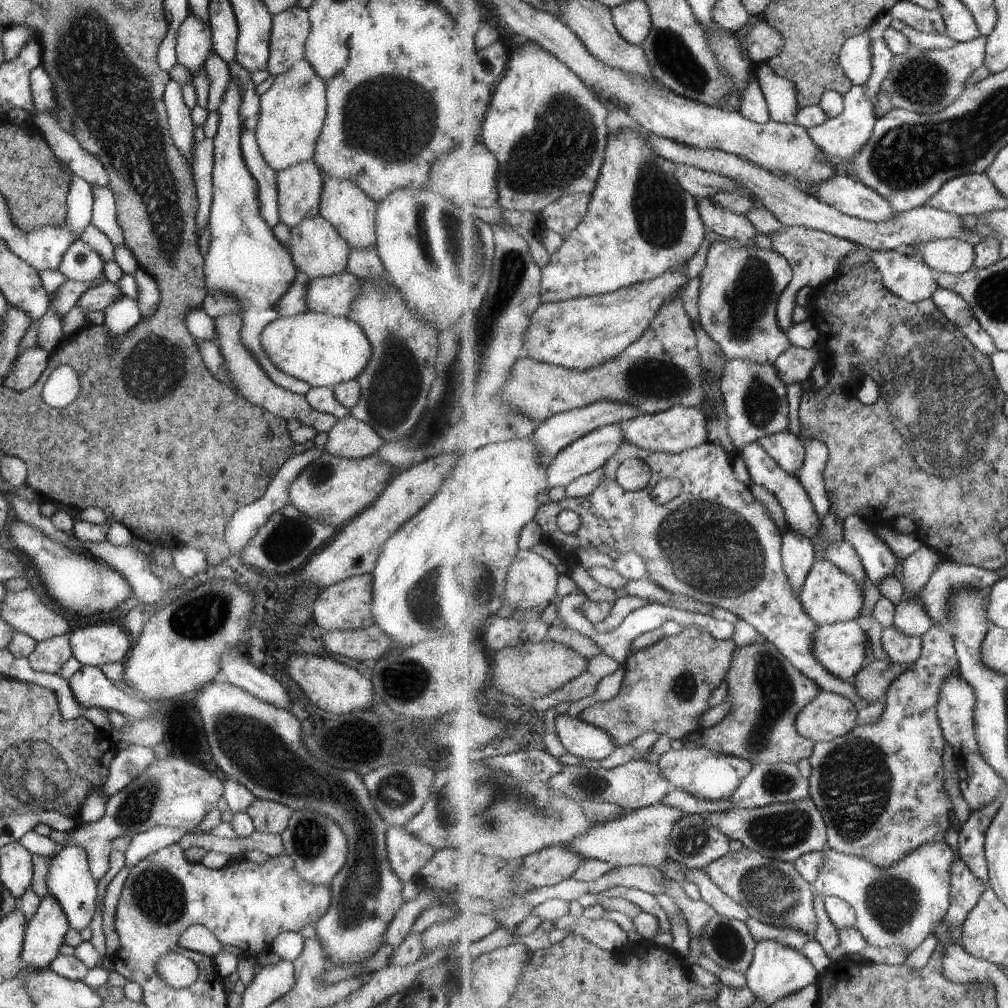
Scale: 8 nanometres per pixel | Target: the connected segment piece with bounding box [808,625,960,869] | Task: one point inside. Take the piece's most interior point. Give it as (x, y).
(881, 788)

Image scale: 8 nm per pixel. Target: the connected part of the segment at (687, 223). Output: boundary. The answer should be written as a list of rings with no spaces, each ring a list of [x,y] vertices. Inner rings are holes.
[[[623,129],[622,131],[615,131],[610,134],[601,174],[599,175],[596,187],[591,194],[592,199],[590,200],[588,213],[585,215],[583,222],[562,241],[560,248],[550,256],[549,264],[542,268],[543,303],[559,304],[560,302],[569,299],[578,299],[579,297],[589,298],[608,295],[615,291],[639,284],[642,281],[653,280],[668,270],[676,269],[677,267],[686,268],[687,262],[693,258],[693,254],[695,254],[695,252],[701,248],[701,244],[705,242],[705,236],[707,236],[705,232],[708,231],[708,228],[700,215],[696,198],[692,194],[689,194],[677,180],[677,167],[676,163],[667,160],[665,157],[662,157],[659,153],[655,152],[652,142],[635,129]]]

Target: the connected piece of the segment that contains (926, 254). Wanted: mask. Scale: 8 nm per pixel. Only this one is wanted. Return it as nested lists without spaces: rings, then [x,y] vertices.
[[[943,239],[913,245],[934,272],[961,274],[975,267],[974,244],[961,239]]]

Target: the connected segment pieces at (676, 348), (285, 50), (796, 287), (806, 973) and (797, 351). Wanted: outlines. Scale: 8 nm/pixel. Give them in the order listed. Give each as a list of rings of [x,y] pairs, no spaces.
[[[681,296],[670,303],[665,304],[650,325],[645,334],[636,343],[627,347],[618,357],[607,361],[603,365],[592,367],[584,371],[570,369],[549,363],[542,363],[525,357],[519,359],[513,367],[504,387],[501,388],[501,398],[509,403],[515,411],[519,410],[541,426],[552,416],[566,413],[575,409],[585,408],[602,400],[614,400],[622,403],[630,402],[639,407],[647,415],[654,415],[661,411],[668,411],[674,406],[700,408],[704,396],[702,380],[704,368],[702,356],[698,348],[695,324],[689,318],[689,314],[683,308]]]
[[[295,5],[271,15],[266,71],[270,74],[254,87],[260,97],[269,89],[274,77],[304,58],[304,42],[309,32],[307,10]]]
[[[788,226],[784,231],[775,235],[767,235],[774,246],[774,250],[781,256],[784,256],[791,264],[794,272],[792,283],[781,295],[778,303],[778,323],[781,330],[787,332],[794,322],[794,308],[796,304],[797,293],[806,286],[819,289],[824,286],[828,280],[835,278],[838,265],[861,248],[872,250],[869,247],[862,247],[855,241],[826,233],[817,229],[807,227]]]
[[[777,941],[756,943],[754,959],[746,977],[748,987],[755,993],[756,998],[761,999],[768,1007],[808,986],[817,985],[820,980],[815,966],[801,952]]]
[[[791,345],[788,351],[777,359],[774,366],[787,386],[791,384],[803,384],[810,380],[813,368],[824,361],[823,353],[820,350],[812,351],[802,347]]]

